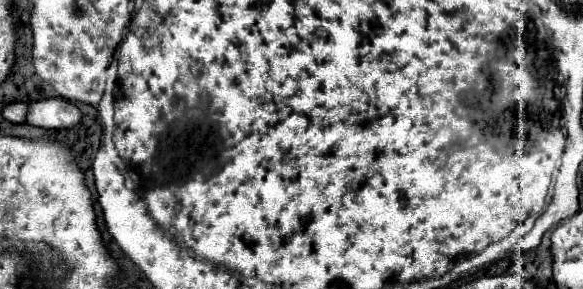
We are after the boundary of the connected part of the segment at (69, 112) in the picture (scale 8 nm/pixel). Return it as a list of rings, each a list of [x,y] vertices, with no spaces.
[[[48,98],[40,102],[30,102],[28,124],[46,130],[74,128],[80,122],[80,110],[64,98]]]

